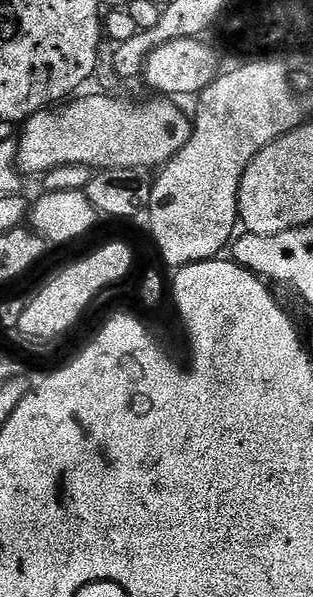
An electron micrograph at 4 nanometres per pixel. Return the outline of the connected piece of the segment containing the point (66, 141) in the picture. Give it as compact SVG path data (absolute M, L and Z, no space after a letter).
M81 96L70 99L64 106L54 106L52 108L45 108L41 112L36 112L33 116L30 116L28 120L24 121L23 127L25 128L21 132L21 140L16 141L17 145L17 167L22 173L28 174L28 172L38 172L38 174L44 174L55 170L59 166L71 166L72 164L78 164L79 166L87 166L94 170L104 170L107 168L136 168L138 170L152 170L160 169L169 159L176 154L176 152L183 147L183 145L189 141L189 133L191 131L191 120L185 112L180 108L180 103L174 102L169 98L153 98L157 100L120 100L117 96Z

